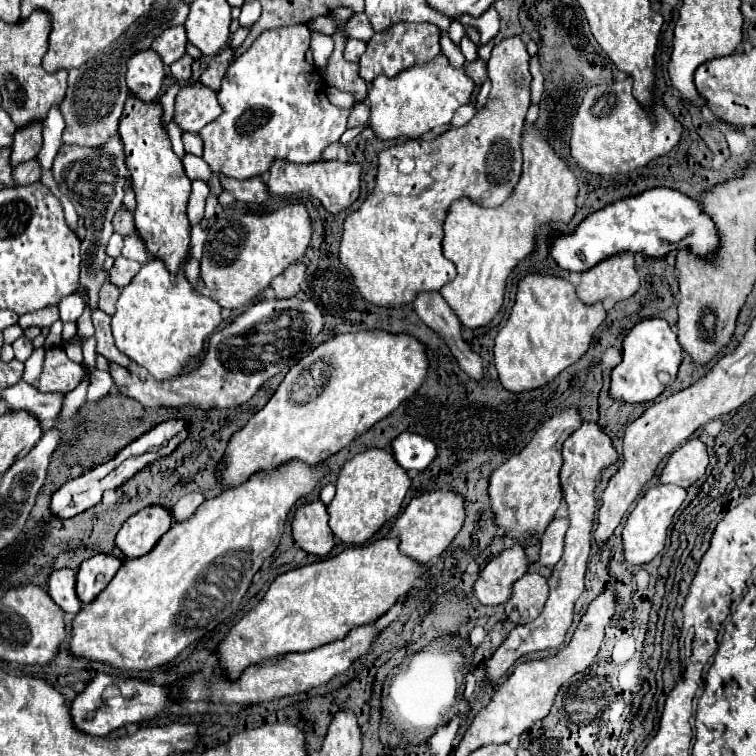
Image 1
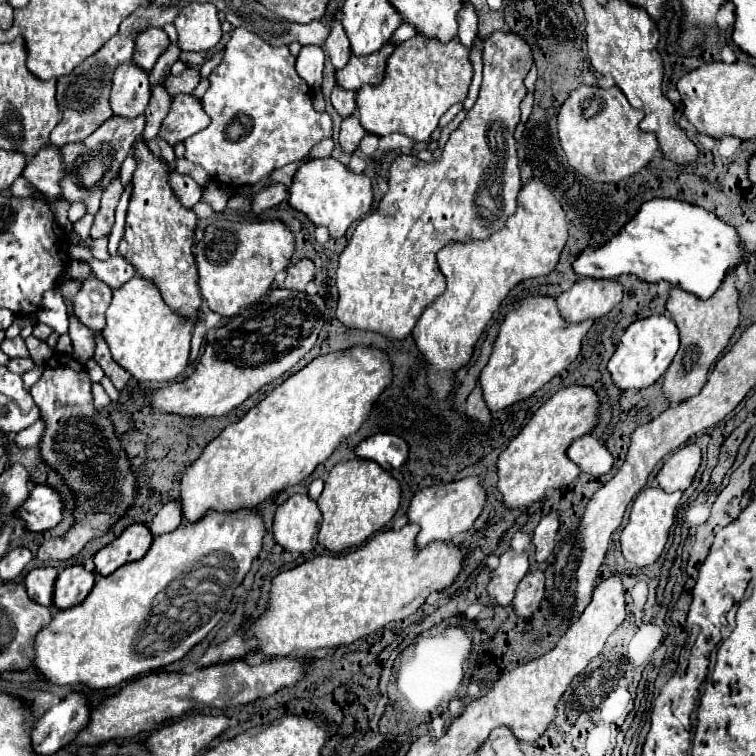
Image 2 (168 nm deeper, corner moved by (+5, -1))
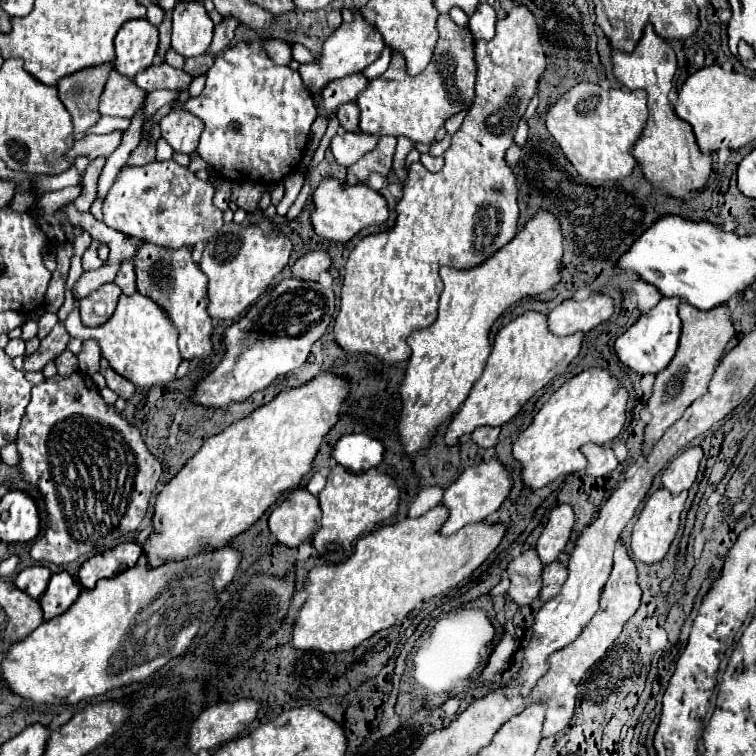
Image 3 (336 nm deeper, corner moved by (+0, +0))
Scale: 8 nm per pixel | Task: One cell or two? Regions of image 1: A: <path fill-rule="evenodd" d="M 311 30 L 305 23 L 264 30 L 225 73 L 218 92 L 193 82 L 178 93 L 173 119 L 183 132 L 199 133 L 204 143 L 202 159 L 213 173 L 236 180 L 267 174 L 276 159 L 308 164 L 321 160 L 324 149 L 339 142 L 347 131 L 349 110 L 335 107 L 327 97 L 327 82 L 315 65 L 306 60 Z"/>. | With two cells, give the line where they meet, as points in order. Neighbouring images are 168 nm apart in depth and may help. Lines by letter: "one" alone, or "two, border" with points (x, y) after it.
A: two, border (217, 92), (216, 96), (221, 106), (221, 113), (208, 122), (199, 132)

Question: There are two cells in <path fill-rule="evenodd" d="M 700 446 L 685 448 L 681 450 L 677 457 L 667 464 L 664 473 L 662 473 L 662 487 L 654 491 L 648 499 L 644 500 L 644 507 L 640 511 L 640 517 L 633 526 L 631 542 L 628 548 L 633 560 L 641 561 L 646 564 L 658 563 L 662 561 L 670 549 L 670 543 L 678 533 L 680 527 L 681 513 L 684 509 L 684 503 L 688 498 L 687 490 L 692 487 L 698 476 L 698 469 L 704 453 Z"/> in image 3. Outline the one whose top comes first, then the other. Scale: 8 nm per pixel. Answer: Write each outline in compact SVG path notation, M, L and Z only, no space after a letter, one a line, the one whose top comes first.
M700 446L685 448L667 464L662 473L662 486L673 495L678 495L692 487L698 476L698 469L704 453Z
M664 486L658 491L654 491L648 499L644 500L644 507L640 511L640 517L633 526L631 534L631 542L628 548L633 560L641 561L646 564L658 563L662 561L670 549L670 543L674 541L674 537L678 533L680 527L681 513L684 509L684 503L688 498L687 491L678 495L673 495Z

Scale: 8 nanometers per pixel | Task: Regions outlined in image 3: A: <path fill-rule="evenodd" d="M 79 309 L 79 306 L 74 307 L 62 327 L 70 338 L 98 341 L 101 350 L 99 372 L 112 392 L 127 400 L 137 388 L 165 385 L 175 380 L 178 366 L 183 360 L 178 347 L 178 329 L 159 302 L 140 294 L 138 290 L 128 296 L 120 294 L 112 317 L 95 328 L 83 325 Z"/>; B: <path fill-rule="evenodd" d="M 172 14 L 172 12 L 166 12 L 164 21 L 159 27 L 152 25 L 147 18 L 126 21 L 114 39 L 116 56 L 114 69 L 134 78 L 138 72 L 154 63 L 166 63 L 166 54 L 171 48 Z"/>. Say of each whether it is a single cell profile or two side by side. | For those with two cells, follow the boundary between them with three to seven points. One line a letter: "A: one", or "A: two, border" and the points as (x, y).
A: two, border (101, 356), (119, 373), (136, 388)
B: two, border (157, 27), (158, 47), (155, 58), (156, 62)

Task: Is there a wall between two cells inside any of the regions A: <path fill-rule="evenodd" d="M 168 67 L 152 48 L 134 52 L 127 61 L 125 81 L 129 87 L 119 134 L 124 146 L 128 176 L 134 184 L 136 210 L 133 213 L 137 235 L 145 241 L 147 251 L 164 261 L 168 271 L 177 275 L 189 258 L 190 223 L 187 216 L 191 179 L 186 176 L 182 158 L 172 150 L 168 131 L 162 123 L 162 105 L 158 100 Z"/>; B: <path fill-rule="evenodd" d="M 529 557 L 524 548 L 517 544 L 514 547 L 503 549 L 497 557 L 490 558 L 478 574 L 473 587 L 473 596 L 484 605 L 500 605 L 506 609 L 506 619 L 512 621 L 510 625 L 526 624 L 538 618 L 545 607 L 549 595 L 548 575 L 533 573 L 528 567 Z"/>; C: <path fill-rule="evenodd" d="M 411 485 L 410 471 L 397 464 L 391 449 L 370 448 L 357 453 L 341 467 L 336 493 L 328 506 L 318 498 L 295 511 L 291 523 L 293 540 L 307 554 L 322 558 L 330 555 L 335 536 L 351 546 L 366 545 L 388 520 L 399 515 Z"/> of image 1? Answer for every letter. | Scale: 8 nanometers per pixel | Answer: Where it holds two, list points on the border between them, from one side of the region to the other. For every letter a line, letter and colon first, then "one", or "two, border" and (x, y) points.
A: two, border (129, 92), (133, 92), (144, 101), (157, 99)
B: two, border (531, 570), (526, 571), (511, 586), (510, 595), (502, 605)
C: two, border (327, 506), (328, 526), (335, 535)

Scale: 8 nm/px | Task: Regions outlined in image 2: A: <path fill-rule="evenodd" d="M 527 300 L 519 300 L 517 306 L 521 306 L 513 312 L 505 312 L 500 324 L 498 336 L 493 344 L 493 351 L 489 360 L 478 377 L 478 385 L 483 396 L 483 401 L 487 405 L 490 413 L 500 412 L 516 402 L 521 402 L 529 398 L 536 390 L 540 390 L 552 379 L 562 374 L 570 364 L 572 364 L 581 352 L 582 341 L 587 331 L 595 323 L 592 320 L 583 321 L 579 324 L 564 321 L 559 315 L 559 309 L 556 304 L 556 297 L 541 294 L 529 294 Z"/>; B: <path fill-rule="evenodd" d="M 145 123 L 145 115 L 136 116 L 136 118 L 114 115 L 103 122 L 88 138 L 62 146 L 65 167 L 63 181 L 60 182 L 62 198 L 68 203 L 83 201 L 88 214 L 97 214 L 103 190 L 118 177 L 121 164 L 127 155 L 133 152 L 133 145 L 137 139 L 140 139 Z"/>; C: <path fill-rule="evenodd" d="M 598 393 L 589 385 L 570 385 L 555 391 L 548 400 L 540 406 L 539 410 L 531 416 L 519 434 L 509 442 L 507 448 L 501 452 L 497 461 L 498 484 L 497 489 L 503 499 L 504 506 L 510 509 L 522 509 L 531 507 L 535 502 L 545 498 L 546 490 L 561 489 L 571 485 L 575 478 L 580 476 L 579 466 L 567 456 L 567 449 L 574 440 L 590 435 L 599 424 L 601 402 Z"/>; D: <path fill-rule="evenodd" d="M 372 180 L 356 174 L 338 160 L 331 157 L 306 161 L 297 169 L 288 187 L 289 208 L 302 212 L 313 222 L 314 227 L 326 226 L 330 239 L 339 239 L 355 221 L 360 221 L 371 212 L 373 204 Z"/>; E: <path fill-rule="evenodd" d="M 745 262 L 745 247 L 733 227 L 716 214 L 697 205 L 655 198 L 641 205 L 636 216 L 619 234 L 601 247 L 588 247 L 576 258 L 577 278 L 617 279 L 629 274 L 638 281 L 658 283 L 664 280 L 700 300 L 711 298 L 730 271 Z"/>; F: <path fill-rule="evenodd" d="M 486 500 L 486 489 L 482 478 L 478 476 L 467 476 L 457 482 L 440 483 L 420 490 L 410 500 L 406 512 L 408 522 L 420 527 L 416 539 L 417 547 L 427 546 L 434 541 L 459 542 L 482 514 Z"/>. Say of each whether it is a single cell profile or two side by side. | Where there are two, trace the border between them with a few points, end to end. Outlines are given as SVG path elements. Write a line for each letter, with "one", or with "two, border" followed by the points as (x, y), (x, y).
A: one
B: one
C: one
D: one
E: one
F: one

